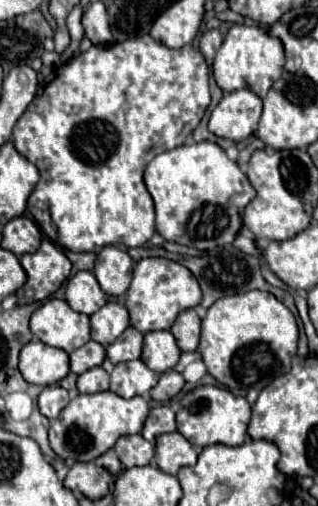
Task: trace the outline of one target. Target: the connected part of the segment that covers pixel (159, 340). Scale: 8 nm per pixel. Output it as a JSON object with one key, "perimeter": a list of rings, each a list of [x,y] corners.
{"perimeter":[[[149,331],[145,335],[141,361],[149,369],[153,369],[155,373],[161,375],[161,373],[165,373],[177,365],[179,353],[181,351],[179,351],[171,331]]]}

